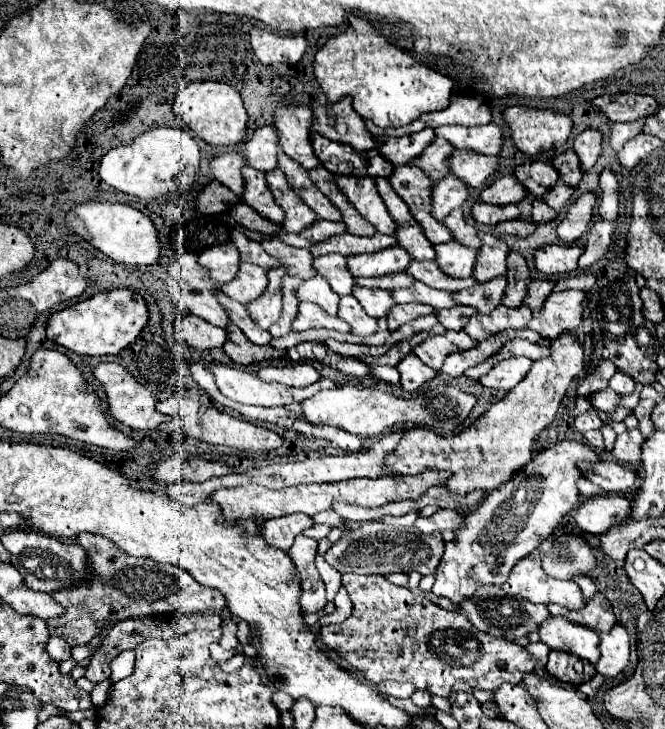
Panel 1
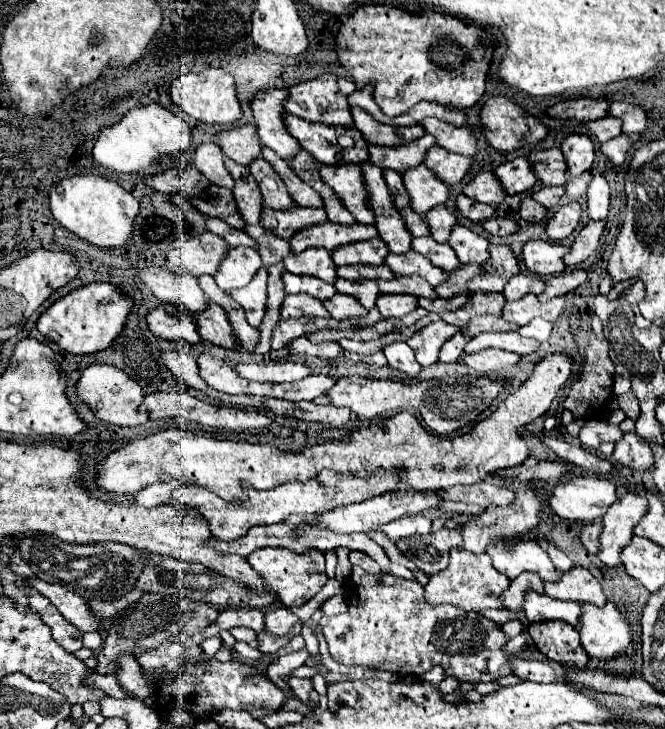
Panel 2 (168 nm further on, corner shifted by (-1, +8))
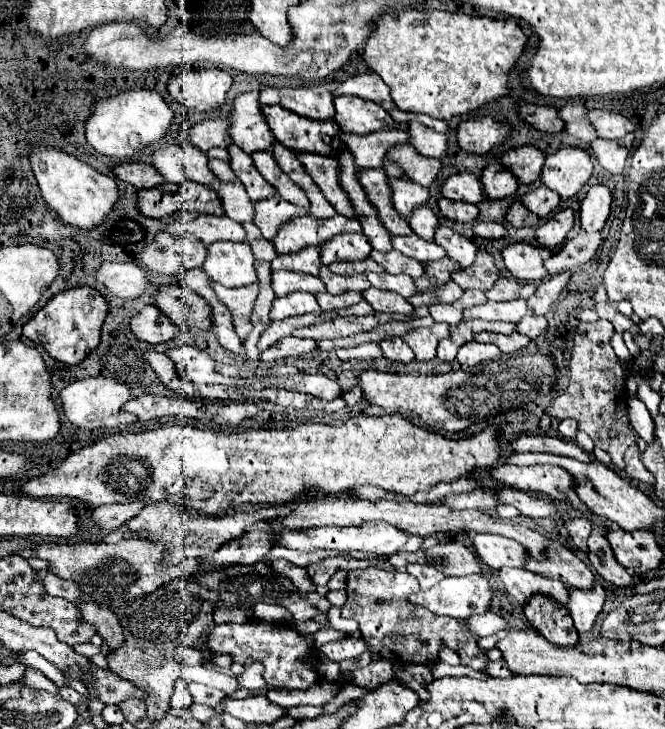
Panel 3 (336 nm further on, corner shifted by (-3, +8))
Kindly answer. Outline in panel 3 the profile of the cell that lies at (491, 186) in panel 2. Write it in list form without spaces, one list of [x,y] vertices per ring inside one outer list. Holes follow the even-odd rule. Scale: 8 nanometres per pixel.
[[[474,173],[450,175],[446,183],[442,185],[442,195],[452,201],[464,201],[464,203],[474,203],[474,205],[484,201],[482,181]]]

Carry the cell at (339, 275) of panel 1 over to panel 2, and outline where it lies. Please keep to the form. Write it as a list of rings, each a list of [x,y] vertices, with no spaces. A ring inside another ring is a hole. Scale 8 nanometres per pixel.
[[[312,247],[308,251],[302,251],[298,255],[288,255],[288,259],[284,259],[284,269],[290,273],[298,273],[298,275],[312,275],[318,277],[326,283],[334,283],[336,281],[336,271],[334,271],[334,261],[330,257],[330,253],[326,249],[320,247]]]

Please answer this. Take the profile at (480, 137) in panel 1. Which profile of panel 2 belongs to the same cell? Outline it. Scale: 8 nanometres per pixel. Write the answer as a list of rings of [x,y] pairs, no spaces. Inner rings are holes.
[[[434,117],[424,119],[422,127],[426,133],[436,137],[436,145],[440,145],[442,149],[466,157],[476,155],[476,139],[468,127],[454,127]]]

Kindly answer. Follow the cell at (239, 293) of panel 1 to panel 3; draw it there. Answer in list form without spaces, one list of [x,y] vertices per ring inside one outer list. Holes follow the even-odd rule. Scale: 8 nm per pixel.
[[[212,243],[202,269],[212,281],[224,287],[244,287],[258,281],[248,243]]]

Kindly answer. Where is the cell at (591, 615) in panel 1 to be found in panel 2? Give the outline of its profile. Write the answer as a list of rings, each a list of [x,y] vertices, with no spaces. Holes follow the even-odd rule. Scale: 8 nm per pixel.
[[[574,563],[568,573],[562,573],[556,583],[544,583],[544,591],[556,599],[574,599],[580,603],[588,601],[598,607],[606,603],[606,595],[600,581],[578,563]]]

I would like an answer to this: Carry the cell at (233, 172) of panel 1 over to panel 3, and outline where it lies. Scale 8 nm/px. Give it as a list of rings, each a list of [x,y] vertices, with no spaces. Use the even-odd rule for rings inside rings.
[[[164,145],[154,151],[152,165],[168,183],[182,183],[182,177],[202,185],[212,185],[216,181],[216,175],[208,167],[208,157],[194,145]]]

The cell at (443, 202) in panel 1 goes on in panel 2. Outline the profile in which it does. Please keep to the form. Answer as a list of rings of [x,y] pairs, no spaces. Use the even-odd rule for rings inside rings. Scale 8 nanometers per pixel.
[[[422,163],[404,171],[402,181],[410,195],[410,207],[418,215],[426,215],[432,207],[446,203],[450,197],[448,185],[436,179],[436,175]]]

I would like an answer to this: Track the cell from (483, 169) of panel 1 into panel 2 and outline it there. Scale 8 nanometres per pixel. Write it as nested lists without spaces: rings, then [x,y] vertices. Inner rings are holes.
[[[434,145],[426,151],[424,157],[424,165],[430,167],[430,171],[436,173],[438,179],[442,179],[448,185],[456,185],[464,179],[464,175],[468,173],[472,159],[464,157],[464,155],[456,155],[450,151],[442,151],[442,147]]]

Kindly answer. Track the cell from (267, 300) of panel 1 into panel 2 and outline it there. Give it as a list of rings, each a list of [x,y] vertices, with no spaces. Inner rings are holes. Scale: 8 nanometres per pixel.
[[[262,267],[254,275],[252,283],[242,289],[228,291],[228,295],[246,311],[246,321],[250,323],[250,327],[258,327],[266,307],[266,269]]]

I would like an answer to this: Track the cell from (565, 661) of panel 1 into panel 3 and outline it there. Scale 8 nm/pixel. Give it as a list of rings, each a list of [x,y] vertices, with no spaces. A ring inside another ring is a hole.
[[[536,595],[524,607],[524,613],[530,625],[550,643],[560,647],[574,647],[578,643],[578,631],[574,631],[570,613],[552,599]]]

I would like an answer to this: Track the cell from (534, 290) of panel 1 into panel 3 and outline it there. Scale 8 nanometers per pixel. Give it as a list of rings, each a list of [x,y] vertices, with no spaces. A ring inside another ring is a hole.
[[[498,279],[498,285],[494,285],[490,291],[486,291],[486,297],[490,301],[510,301],[510,299],[530,299],[536,293],[536,283],[524,283],[518,279]]]

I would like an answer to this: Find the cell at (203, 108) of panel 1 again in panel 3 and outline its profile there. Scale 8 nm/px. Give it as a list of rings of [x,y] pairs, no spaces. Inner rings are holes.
[[[222,69],[182,71],[168,83],[168,93],[186,109],[200,113],[216,111],[224,105],[226,93],[232,87],[232,77]]]

